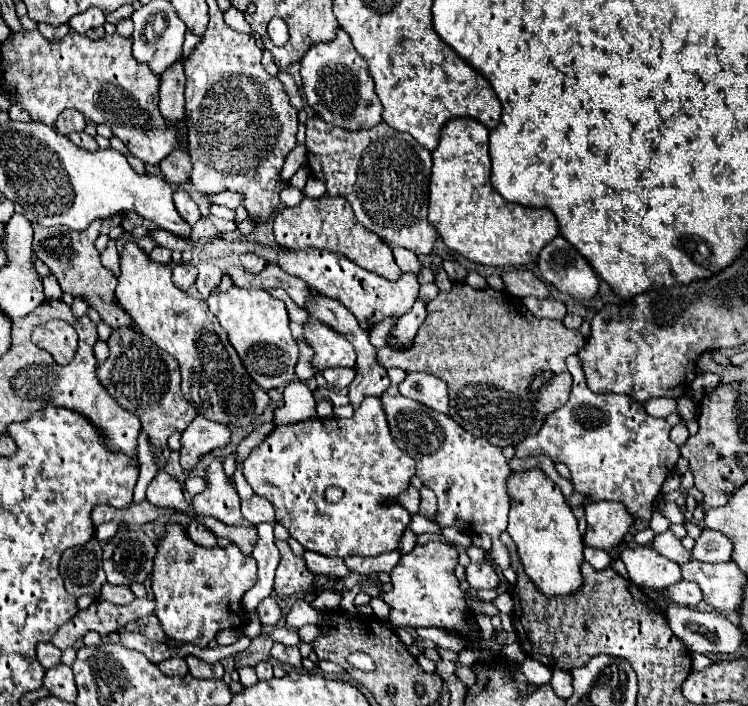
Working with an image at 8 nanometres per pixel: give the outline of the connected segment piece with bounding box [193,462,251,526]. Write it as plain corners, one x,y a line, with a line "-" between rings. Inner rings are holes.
213,462
205,476
207,488
193,498
193,510
199,516
211,516
229,526
251,526
239,512
239,494
223,472
221,462

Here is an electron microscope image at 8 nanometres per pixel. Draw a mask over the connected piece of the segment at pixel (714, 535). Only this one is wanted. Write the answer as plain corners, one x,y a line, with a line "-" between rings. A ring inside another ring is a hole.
703,528
701,536
695,540
691,556
695,560
707,560
707,562
731,560
731,542
721,532

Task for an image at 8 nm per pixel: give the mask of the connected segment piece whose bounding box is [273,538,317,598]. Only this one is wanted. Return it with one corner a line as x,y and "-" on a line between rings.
275,538
275,546
281,554
281,562
275,570
275,594
279,598
289,598
297,592
313,592
317,588
313,582
315,574
307,570
305,560
295,556
285,540

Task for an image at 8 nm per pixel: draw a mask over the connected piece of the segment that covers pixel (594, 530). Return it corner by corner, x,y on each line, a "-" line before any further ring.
599,502
585,506
585,518
587,532
583,536
583,542
585,546
601,550
615,548
633,524
625,508
615,502

